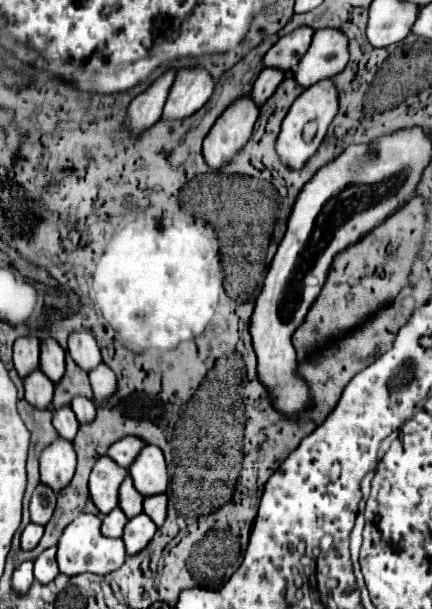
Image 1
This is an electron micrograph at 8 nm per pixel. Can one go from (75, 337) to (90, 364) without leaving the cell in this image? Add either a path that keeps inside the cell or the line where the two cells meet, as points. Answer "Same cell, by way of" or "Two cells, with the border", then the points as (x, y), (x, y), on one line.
Same cell, by way of (77, 352)

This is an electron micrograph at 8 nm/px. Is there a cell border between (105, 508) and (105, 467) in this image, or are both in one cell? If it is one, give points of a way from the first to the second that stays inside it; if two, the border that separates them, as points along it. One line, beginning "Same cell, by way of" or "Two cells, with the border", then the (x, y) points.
Same cell, by way of (111, 487)

